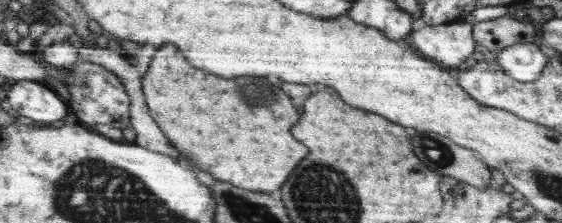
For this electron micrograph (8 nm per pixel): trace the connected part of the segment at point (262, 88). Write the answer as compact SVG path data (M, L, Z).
M163 46L155 52L147 74L142 77L142 90L149 106L151 118L159 124L163 134L171 144L191 158L199 168L213 174L217 180L231 182L245 190L261 193L279 190L289 178L293 168L309 154L301 142L291 136L291 128L297 124L299 114L291 104L291 98L281 92L279 86L271 84L271 78L221 78L211 72L193 68L175 46Z

